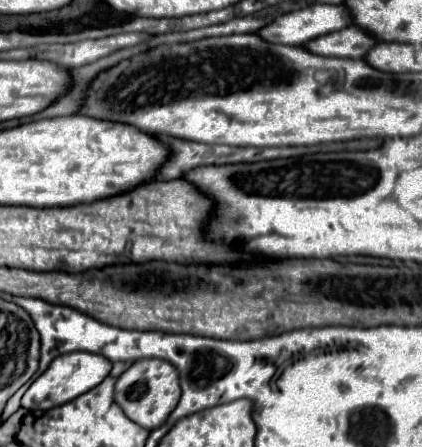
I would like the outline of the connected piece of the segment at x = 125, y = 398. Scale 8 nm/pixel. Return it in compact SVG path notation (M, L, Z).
M137 359L127 371L123 371L115 383L115 403L137 425L153 431L165 423L169 413L177 407L181 397L179 373L163 359Z

